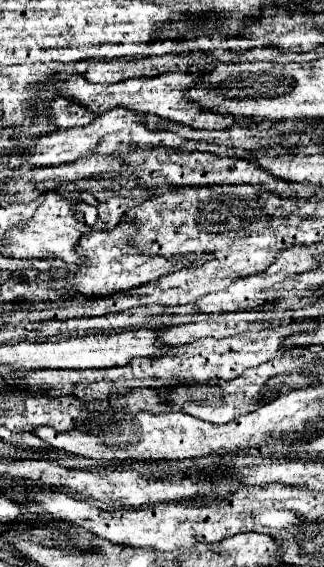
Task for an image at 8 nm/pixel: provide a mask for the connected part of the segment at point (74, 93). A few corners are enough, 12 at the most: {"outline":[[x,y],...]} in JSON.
{"outline":[[184,72],[92,84],[74,74],[56,92],[100,114],[124,106],[190,128],[220,130],[244,118],[206,114]]}

